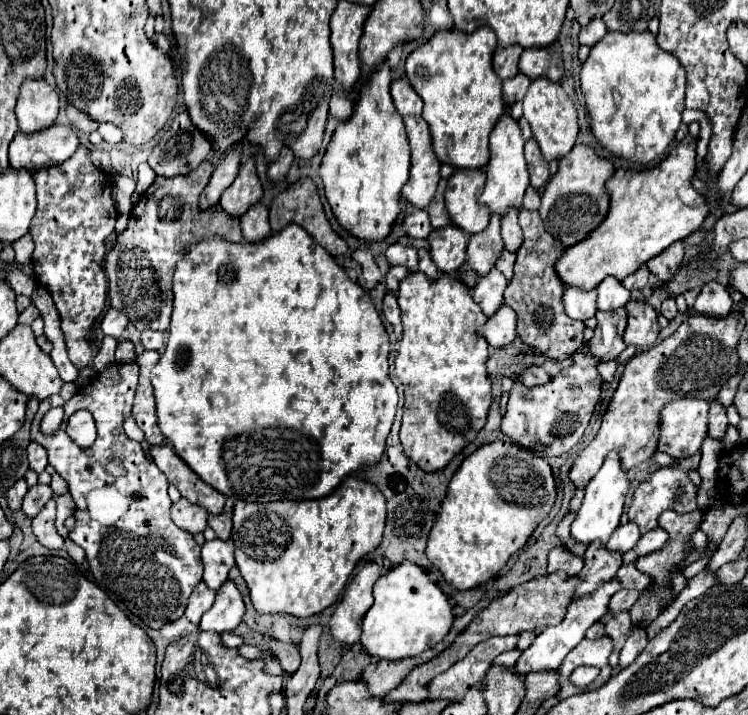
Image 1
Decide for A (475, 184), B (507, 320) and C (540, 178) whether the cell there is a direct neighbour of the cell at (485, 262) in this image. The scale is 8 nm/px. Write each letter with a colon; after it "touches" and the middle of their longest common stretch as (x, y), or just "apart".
A: touches (484, 228)
B: apart
C: apart

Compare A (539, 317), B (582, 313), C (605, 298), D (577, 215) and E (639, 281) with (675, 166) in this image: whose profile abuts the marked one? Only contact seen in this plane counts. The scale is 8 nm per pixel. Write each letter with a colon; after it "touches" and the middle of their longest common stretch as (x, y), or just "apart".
A: touches (555, 270)
B: touches (580, 289)
C: touches (608, 276)
D: touches (605, 213)
E: touches (633, 271)

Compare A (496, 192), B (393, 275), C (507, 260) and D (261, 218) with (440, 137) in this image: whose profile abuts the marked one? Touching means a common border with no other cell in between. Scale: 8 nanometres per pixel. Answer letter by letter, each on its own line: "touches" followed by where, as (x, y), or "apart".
A: touches (489, 135)
B: apart
C: apart
D: apart

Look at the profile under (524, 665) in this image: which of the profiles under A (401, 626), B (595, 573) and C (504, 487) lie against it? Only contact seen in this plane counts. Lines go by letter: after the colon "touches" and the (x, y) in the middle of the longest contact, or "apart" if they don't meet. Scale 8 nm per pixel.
A: apart
B: touches (594, 590)
C: apart

